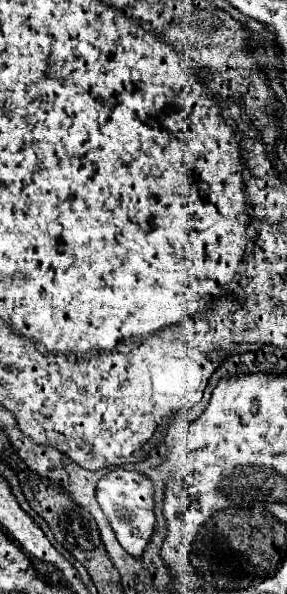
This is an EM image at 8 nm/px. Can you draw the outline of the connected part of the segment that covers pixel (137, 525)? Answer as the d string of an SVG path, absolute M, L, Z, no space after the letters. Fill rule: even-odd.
M125 468L109 470L97 484L97 500L101 504L101 510L109 518L119 544L135 558L143 556L145 548L151 542L153 530L155 530L153 496L155 496L155 488L153 488L151 478L145 476L143 472L135 472L135 470L125 470Z

